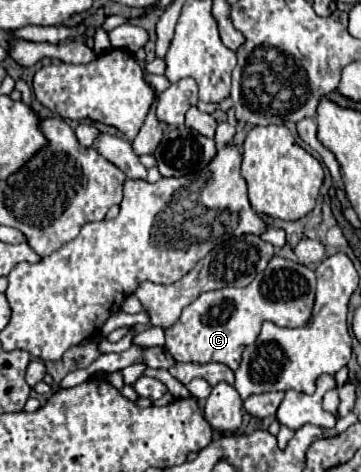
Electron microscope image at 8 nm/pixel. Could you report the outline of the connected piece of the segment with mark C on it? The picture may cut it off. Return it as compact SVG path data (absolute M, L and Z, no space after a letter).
M273 257L265 271L261 271L247 287L225 287L219 291L201 293L191 305L187 305L179 321L165 329L165 349L175 361L185 363L223 363L231 371L237 371L245 345L251 345L263 321L271 321L279 327L301 327L307 323L315 299L315 271L283 259Z

